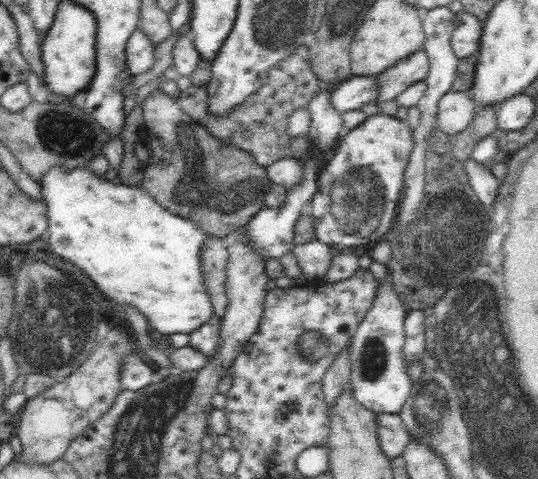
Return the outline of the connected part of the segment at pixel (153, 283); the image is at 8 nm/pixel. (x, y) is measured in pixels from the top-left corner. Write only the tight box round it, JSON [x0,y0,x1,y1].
[41,166,215,338]

